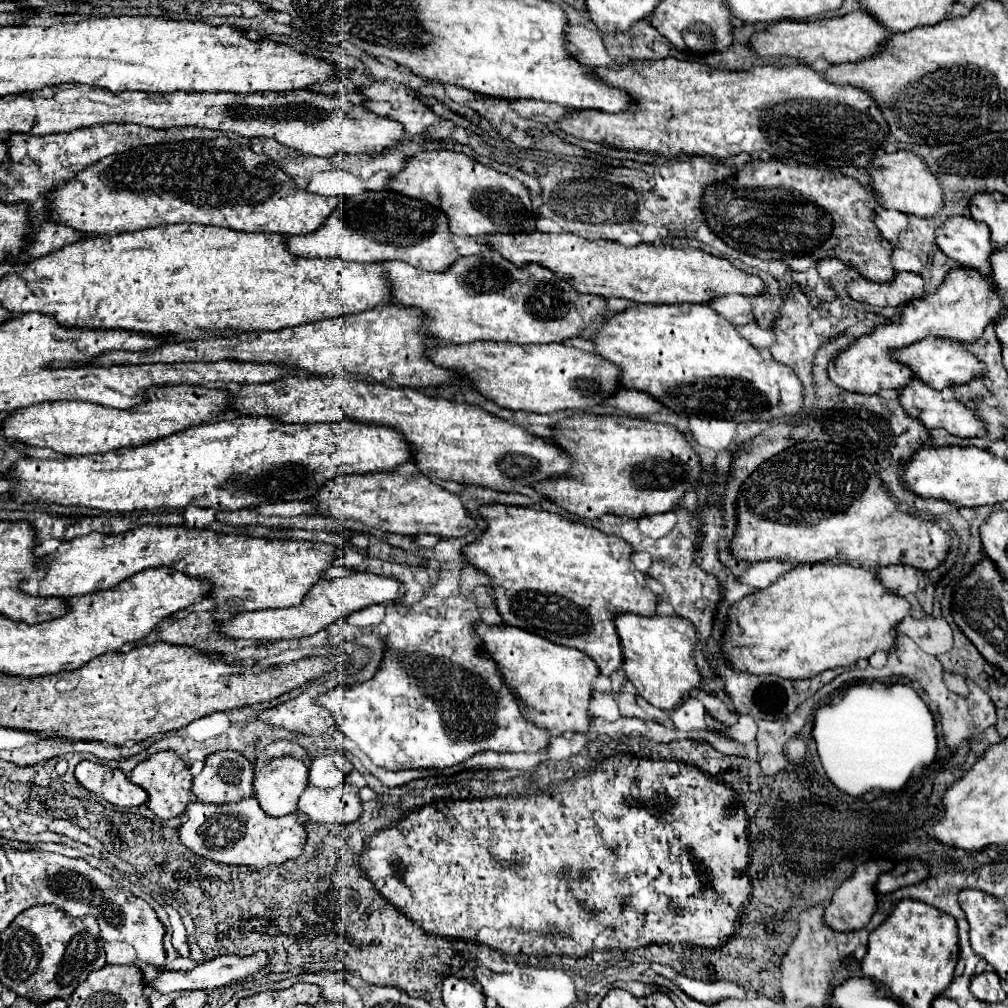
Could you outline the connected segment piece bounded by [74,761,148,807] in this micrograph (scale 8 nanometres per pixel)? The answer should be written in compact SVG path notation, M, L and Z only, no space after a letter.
M80 761L74 769L74 775L82 787L112 805L136 807L146 803L148 795L138 785L132 785L130 779L118 769L110 769L92 761Z

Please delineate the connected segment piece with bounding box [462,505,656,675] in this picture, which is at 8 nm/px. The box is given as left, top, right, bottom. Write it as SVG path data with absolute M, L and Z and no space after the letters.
M482 505L478 511L486 519L486 529L476 541L464 547L462 555L474 569L494 579L492 597L502 621L506 625L514 625L528 633L540 635L552 643L580 649L596 661L602 675L612 675L618 671L622 665L622 649L620 639L616 637L614 615L654 615L656 611L656 593L646 587L646 575L634 569L630 561L630 545L620 537L606 535L582 523L572 523L542 509Z

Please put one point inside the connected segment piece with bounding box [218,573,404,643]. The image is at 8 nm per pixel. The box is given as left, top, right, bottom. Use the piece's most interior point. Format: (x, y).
(326, 601)

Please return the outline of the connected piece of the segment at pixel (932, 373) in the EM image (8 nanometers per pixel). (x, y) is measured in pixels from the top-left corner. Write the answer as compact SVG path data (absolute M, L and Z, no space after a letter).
M928 337L920 343L908 345L906 349L894 349L890 355L892 355L892 361L898 361L898 363L910 367L914 377L918 377L922 383L926 383L928 387L938 389L938 391L942 391L944 387L968 383L972 377L982 377L982 373L984 373L984 363L980 363L978 357L974 357L972 353L962 349L962 345L958 341L948 341L948 339Z

